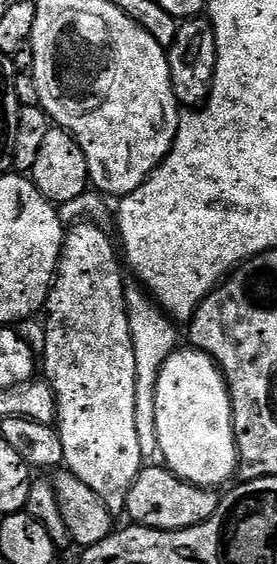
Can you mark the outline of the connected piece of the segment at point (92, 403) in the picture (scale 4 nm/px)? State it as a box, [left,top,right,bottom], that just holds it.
[43,222,143,514]

